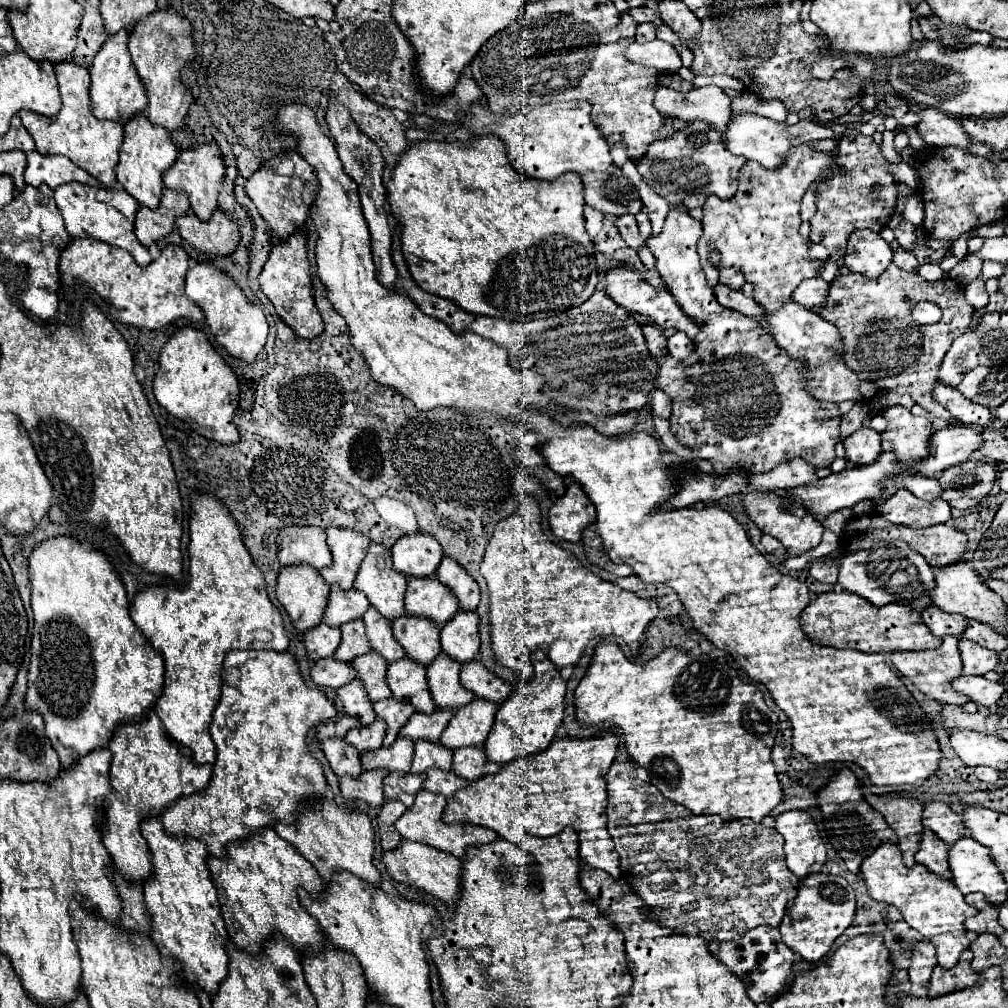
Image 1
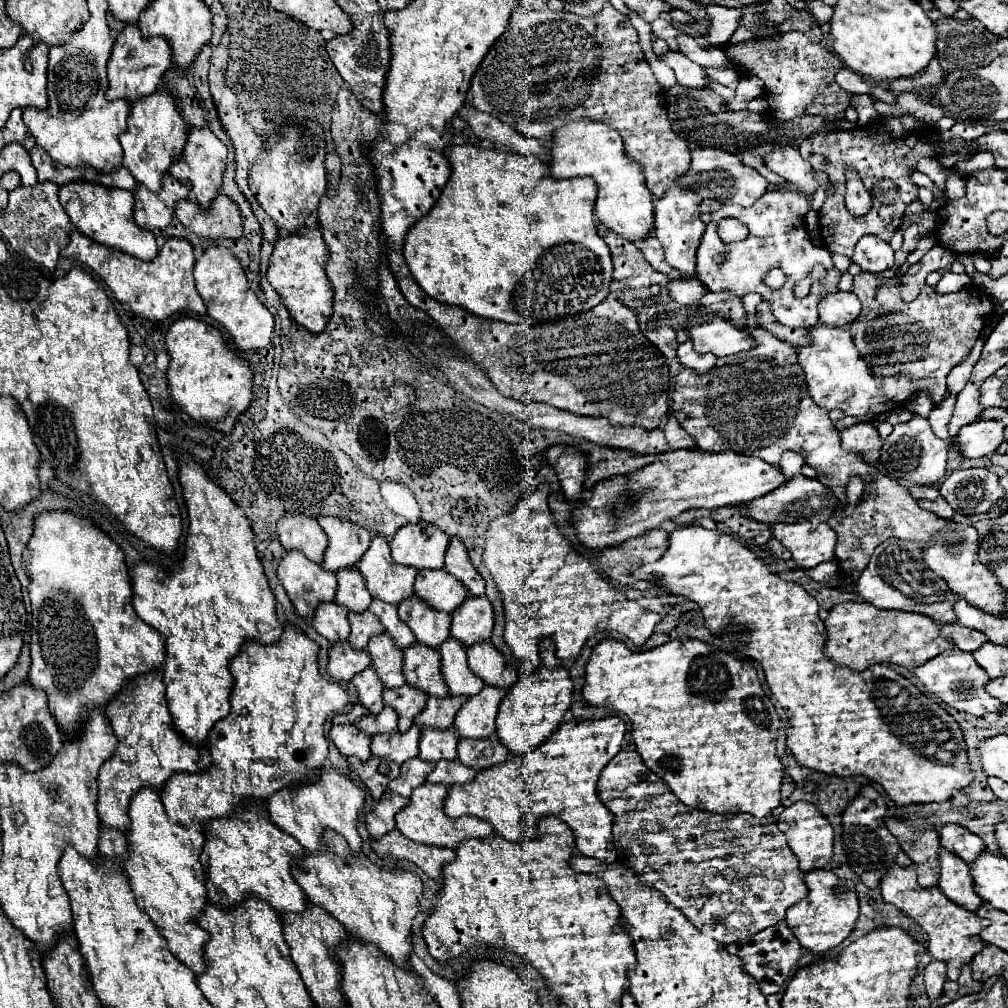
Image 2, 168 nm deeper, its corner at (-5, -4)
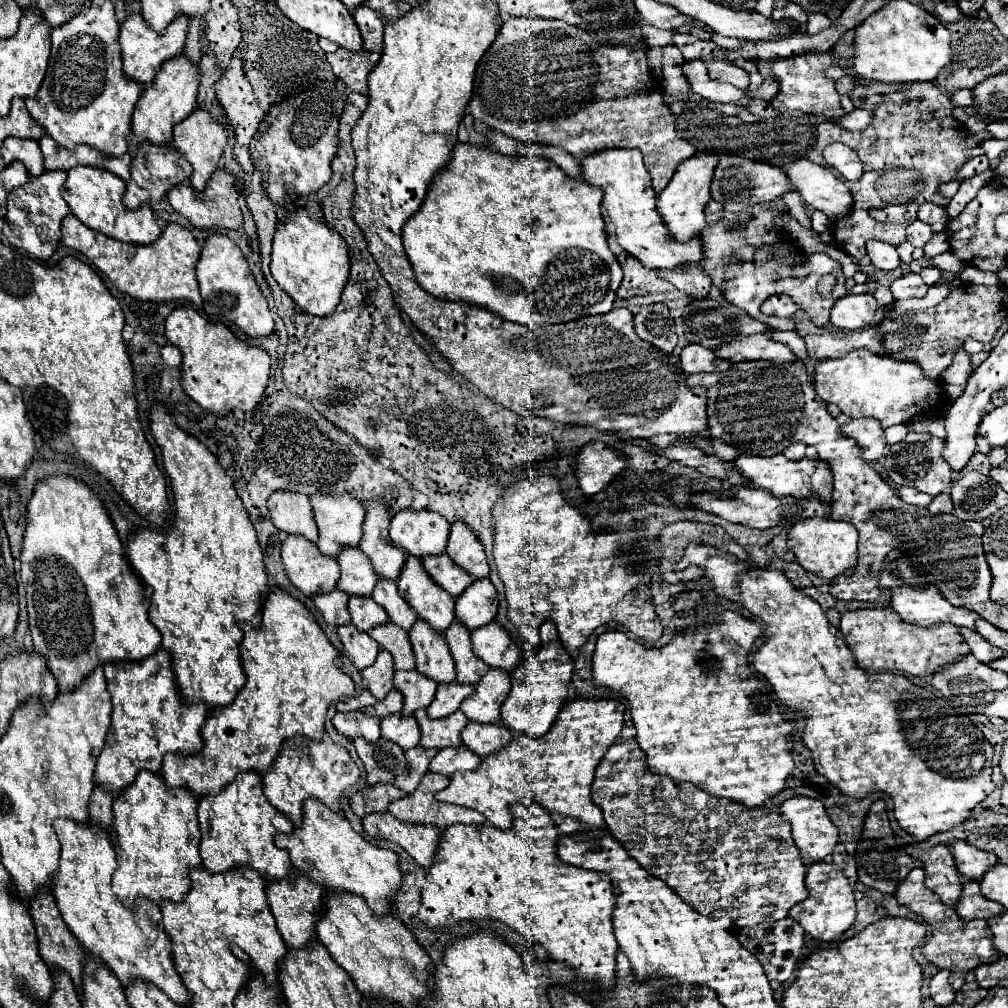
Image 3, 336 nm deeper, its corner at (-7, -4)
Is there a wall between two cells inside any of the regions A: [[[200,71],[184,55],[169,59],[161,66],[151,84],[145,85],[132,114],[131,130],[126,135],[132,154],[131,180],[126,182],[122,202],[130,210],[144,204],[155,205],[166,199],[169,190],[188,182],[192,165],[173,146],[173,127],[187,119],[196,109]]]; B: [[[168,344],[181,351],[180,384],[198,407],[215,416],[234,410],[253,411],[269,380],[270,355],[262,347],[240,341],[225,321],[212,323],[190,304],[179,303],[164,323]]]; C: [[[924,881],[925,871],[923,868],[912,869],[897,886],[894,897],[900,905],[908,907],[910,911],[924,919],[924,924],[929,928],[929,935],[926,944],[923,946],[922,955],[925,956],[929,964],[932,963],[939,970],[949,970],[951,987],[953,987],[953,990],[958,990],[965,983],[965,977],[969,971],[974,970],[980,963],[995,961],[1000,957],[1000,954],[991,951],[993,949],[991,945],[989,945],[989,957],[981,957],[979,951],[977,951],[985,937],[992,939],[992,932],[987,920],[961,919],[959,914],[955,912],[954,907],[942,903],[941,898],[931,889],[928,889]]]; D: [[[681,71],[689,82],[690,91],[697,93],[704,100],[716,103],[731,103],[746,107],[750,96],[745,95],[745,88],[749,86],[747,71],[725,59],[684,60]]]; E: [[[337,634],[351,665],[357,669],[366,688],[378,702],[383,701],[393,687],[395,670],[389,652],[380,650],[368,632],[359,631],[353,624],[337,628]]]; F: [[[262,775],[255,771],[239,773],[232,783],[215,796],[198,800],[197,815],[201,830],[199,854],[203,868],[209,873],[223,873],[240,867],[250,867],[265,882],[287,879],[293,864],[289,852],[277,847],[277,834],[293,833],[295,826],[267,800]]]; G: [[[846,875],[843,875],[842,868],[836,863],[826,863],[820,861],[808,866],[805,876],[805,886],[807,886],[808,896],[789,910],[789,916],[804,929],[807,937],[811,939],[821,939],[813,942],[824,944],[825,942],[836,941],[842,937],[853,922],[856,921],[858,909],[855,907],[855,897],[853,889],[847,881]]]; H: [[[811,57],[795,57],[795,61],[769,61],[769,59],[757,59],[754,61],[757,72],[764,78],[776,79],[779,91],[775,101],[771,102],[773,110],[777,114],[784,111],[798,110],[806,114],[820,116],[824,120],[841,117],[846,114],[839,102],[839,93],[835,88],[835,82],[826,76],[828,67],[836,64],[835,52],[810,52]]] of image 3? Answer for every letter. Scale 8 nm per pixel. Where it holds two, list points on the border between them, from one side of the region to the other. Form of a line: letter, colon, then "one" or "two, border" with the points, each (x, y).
A: two, border (171, 146), (146, 141), (135, 150), (133, 155)
B: one
C: one
D: two, border (702, 60), (701, 62), (712, 78), (726, 81), (743, 90)
E: two, border (379, 649), (374, 661), (360, 672)
F: one
G: one
H: one

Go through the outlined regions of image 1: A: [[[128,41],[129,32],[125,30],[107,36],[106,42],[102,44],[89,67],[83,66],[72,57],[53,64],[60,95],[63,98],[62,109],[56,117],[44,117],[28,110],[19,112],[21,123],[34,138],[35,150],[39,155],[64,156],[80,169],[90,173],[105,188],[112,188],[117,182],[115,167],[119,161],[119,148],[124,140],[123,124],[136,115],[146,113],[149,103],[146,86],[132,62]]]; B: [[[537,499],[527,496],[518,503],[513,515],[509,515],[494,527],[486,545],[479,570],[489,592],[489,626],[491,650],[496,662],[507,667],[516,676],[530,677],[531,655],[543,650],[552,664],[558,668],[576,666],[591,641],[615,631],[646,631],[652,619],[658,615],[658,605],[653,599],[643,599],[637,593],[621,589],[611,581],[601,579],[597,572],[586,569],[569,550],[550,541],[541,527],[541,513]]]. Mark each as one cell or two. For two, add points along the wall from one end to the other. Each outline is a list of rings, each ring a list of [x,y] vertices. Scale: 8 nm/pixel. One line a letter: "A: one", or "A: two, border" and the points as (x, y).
A: two, border (88, 67), (88, 95), (91, 111), (96, 118), (102, 121), (117, 121), (122, 124)
B: one

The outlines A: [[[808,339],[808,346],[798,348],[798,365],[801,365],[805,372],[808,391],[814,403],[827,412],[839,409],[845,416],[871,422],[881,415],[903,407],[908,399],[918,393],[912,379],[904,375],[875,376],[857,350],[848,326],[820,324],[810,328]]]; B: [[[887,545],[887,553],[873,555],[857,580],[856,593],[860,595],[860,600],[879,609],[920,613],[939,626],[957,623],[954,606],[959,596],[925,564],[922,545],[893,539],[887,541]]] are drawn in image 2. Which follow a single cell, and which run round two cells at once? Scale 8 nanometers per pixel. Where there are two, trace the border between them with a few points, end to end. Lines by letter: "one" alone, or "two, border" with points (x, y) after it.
A: one
B: one

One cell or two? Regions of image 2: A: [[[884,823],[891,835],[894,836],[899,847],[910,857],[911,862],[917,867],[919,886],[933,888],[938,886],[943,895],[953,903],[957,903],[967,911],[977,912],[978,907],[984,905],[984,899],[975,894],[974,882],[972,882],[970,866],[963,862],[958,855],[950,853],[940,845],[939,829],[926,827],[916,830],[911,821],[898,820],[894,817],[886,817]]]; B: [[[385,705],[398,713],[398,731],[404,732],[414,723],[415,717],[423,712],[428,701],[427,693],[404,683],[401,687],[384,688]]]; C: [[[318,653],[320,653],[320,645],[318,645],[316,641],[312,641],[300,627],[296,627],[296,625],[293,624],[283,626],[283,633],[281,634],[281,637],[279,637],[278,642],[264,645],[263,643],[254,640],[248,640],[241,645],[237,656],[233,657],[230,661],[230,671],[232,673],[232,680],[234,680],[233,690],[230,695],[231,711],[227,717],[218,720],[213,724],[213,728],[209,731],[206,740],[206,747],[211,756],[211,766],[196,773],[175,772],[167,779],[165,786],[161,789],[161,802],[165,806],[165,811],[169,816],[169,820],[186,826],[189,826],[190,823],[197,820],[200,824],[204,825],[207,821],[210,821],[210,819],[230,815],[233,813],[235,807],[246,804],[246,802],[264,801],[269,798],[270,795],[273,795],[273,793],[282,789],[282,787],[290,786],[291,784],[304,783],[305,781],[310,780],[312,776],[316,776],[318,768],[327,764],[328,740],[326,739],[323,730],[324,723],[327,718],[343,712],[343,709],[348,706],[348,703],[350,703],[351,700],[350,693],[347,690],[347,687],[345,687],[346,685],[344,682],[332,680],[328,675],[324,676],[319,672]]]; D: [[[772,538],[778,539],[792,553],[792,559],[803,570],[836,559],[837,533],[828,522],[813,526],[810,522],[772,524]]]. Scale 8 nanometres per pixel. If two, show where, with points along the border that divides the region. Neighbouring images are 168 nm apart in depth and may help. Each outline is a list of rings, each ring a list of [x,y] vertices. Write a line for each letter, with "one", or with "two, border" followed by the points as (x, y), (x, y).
A: two, border (940, 846), (938, 850), (938, 885)
B: one
C: one
D: one

